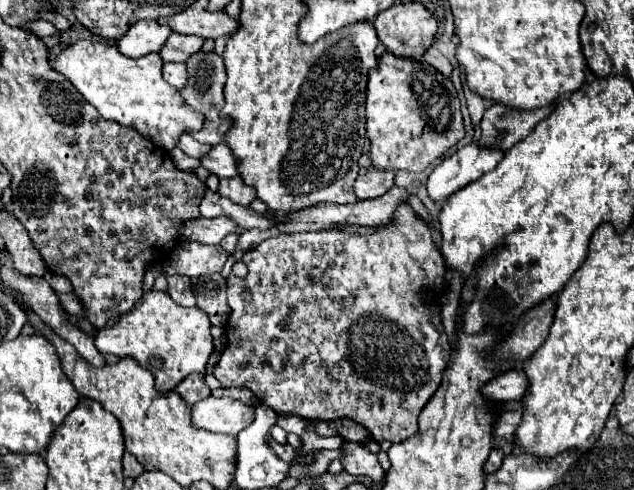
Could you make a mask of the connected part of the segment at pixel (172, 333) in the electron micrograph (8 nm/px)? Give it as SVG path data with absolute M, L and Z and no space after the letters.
M151 290L147 292L133 310L129 310L127 314L119 316L119 318L113 318L113 320L107 320L107 324L97 330L97 338L95 338L95 346L99 348L99 352L103 354L115 354L119 358L133 358L141 368L149 370L153 376L155 376L155 388L159 392L169 392L173 390L185 376L193 374L193 372L205 372L207 368L207 362L209 362L209 356L213 352L213 338L209 334L209 328L211 328L211 322L209 322L209 316L199 310L197 306L193 308L185 308L185 306L179 306L171 300L171 296L167 292L157 292L157 290Z

